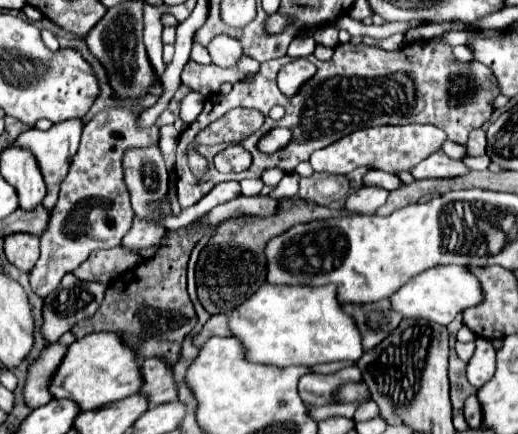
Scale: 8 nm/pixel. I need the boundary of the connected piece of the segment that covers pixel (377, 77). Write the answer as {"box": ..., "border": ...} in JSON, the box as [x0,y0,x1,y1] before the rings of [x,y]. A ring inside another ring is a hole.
{"box":[175,40,499,210],"border":[[[421,40],[421,42],[409,42],[407,46],[399,48],[399,50],[393,50],[393,52],[387,52],[387,50],[381,50],[377,46],[367,46],[367,44],[337,44],[335,46],[335,54],[331,60],[317,60],[317,58],[309,58],[315,66],[317,66],[317,72],[311,80],[307,80],[299,92],[295,96],[285,96],[279,86],[277,86],[277,72],[279,68],[289,63],[291,58],[288,55],[277,58],[277,60],[269,60],[265,64],[261,64],[259,72],[255,74],[253,82],[251,84],[235,84],[233,90],[229,94],[213,94],[205,100],[205,106],[203,106],[203,112],[199,114],[199,118],[187,126],[187,132],[183,130],[181,136],[179,136],[179,144],[177,144],[177,155],[175,162],[175,176],[177,176],[177,198],[179,206],[185,210],[193,204],[197,204],[217,182],[225,182],[225,180],[243,180],[243,178],[261,178],[261,174],[267,170],[267,168],[281,168],[285,172],[293,172],[297,162],[303,162],[303,160],[309,160],[311,152],[319,150],[319,148],[325,148],[329,144],[333,144],[335,140],[339,140],[341,136],[347,136],[351,132],[357,132],[361,128],[371,128],[371,126],[395,126],[395,124],[433,124],[433,126],[439,126],[441,130],[447,132],[447,138],[451,142],[457,142],[457,144],[465,144],[471,130],[475,128],[481,128],[489,118],[491,118],[491,112],[493,112],[493,98],[499,94],[499,88],[497,88],[497,82],[495,82],[495,76],[491,76],[491,70],[481,64],[481,62],[469,62],[469,64],[461,64],[455,56],[453,56],[453,48],[447,44],[447,42],[429,42],[429,40]],[[275,104],[281,104],[285,108],[285,116],[281,120],[273,120],[269,118],[269,110],[275,106]],[[237,106],[243,106],[243,108],[255,108],[255,110],[261,110],[265,114],[265,124],[261,126],[259,132],[251,134],[249,138],[245,138],[241,144],[243,148],[247,148],[253,156],[253,164],[247,172],[241,172],[241,174],[221,174],[213,168],[213,156],[221,150],[221,144],[219,146],[195,146],[195,152],[201,154],[203,158],[209,160],[209,168],[207,168],[207,174],[201,178],[201,180],[195,180],[191,178],[191,168],[187,164],[187,148],[195,142],[195,136],[205,128],[209,126],[211,122],[219,120],[225,112],[229,112],[231,108],[237,108]],[[271,128],[289,128],[293,132],[293,140],[279,152],[275,154],[263,154],[255,148],[257,140]]]}

